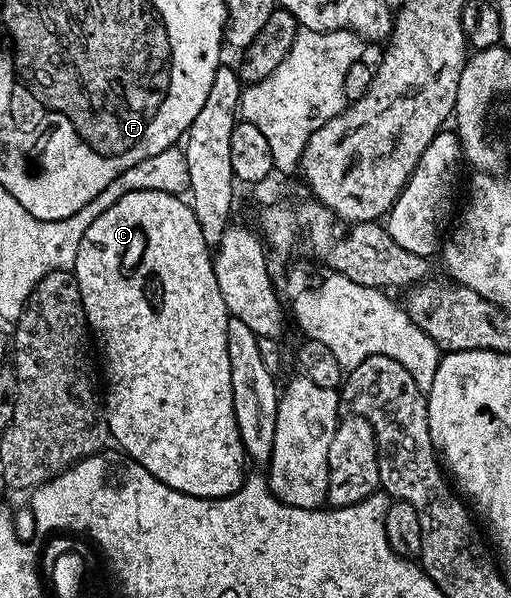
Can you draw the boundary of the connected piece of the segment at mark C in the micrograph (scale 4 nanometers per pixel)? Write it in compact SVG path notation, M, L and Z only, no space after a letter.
M130 192L110 204L110 208L106 208L106 212L102 212L102 216L98 216L94 224L90 224L90 228L86 228L86 236L82 236L78 244L74 267L88 325L91 333L100 337L100 346L104 349L104 366L108 369L106 413L111 441L117 442L127 457L142 464L142 468L146 468L150 476L162 480L162 484L174 488L179 494L209 500L230 496L235 490L239 490L246 477L246 442L240 437L240 429L234 416L234 388L230 388L230 352L226 352L226 328L230 315L226 300L222 300L222 292L218 288L212 259L210 247L202 238L202 228L195 219L195 212L183 197L166 192Z

